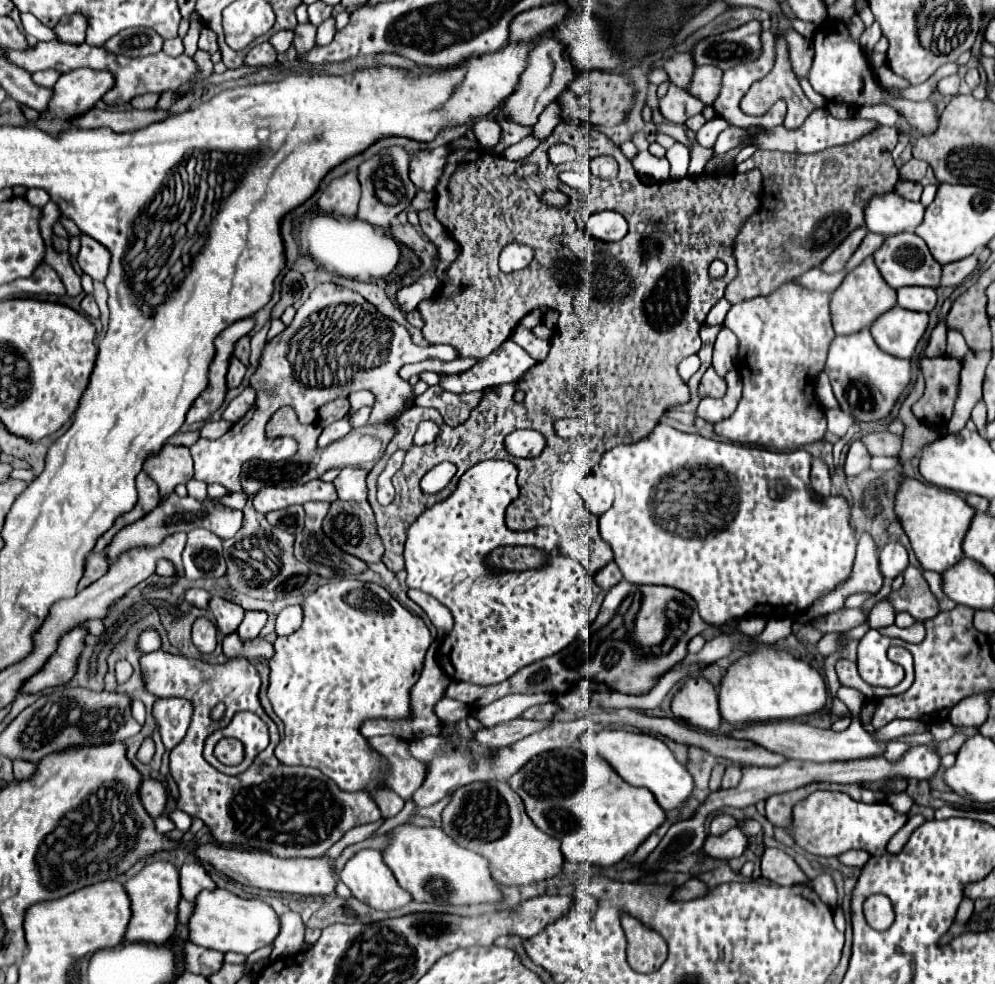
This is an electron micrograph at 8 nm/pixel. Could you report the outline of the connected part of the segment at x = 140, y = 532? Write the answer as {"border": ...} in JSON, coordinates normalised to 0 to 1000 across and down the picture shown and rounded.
{"border":[[[170,502],[168,506],[164,506],[160,510],[160,514],[156,518],[152,518],[148,524],[136,528],[136,533],[128,533],[126,537],[122,537],[112,553],[108,555],[108,567],[110,571],[116,571],[120,567],[120,561],[126,561],[128,557],[144,557],[144,555],[160,555],[166,545],[174,543],[174,541],[190,541],[194,537],[208,537],[212,539],[214,543],[218,543],[222,549],[228,549],[232,545],[236,545],[236,541],[242,537],[244,533],[244,520],[242,518],[232,518],[232,516],[226,516],[214,508],[206,508],[206,510],[200,510],[200,508],[194,508],[194,506],[180,506],[178,502]]]}

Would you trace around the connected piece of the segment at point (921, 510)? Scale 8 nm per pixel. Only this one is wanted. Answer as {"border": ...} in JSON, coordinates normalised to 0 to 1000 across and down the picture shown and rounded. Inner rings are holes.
{"border":[[[912,486],[902,502],[899,520],[912,541],[918,561],[930,579],[948,583],[968,567],[968,547],[976,535],[980,518],[960,500],[948,500],[942,494],[932,494],[920,486]]]}

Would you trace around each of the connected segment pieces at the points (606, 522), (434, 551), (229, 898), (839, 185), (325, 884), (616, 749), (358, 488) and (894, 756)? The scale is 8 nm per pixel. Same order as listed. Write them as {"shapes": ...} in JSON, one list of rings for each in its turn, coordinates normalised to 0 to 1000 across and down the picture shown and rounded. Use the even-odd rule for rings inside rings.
{"shapes":[[[[588,423],[558,429],[558,438],[565,445],[579,444],[590,437],[591,472],[585,470],[585,460],[574,459],[574,465],[564,462],[563,467],[568,474],[565,474],[564,485],[558,488],[558,494],[553,494],[552,519],[561,519],[562,522],[562,518],[574,512],[584,514],[586,504],[582,502],[582,496],[594,480],[599,481],[602,473],[604,480],[618,494],[618,508],[608,522],[600,524],[600,533],[604,535],[606,549],[614,555],[628,589],[636,593],[668,593],[686,600],[701,612],[705,628],[721,636],[729,634],[733,628],[747,626],[799,626],[853,589],[861,561],[859,539],[853,530],[855,516],[847,504],[822,506],[811,494],[815,492],[815,461],[807,455],[797,459],[753,455],[713,447],[703,441],[688,441],[670,431],[660,431],[650,445],[636,451],[616,453],[600,463],[594,459],[592,429]],[[775,492],[791,494],[787,502],[781,504],[775,500]]],[[[487,467],[477,472],[461,488],[451,508],[443,508],[429,516],[413,533],[409,543],[407,551],[409,596],[433,604],[443,614],[447,614],[457,626],[457,636],[447,646],[441,659],[441,675],[453,691],[463,691],[481,697],[502,695],[514,689],[526,677],[564,663],[579,649],[592,651],[593,634],[600,627],[609,604],[580,569],[565,564],[561,564],[561,571],[556,569],[542,579],[528,581],[495,579],[487,571],[487,567],[502,555],[532,553],[538,557],[546,557],[548,561],[558,561],[560,557],[562,547],[556,537],[536,537],[530,541],[514,541],[514,537],[510,537],[508,518],[522,504],[520,480],[522,478],[512,467]]],[[[204,904],[196,915],[196,927],[190,935],[190,955],[198,961],[214,963],[220,967],[252,970],[264,961],[272,961],[280,951],[282,935],[280,929],[264,915],[246,915],[230,904]]],[[[881,128],[871,138],[865,138],[863,142],[857,142],[855,146],[837,148],[827,154],[819,157],[791,157],[791,154],[773,154],[773,152],[761,152],[755,161],[745,165],[739,173],[751,175],[757,171],[763,171],[767,177],[767,199],[765,199],[765,211],[759,215],[749,230],[745,232],[741,244],[739,244],[739,262],[741,262],[741,280],[731,289],[729,303],[735,309],[759,303],[759,301],[771,301],[775,299],[783,289],[789,285],[803,283],[813,272],[825,268],[845,246],[847,242],[857,236],[859,232],[867,230],[869,209],[877,199],[887,199],[897,193],[904,179],[912,183],[926,183],[934,171],[930,163],[916,161],[912,167],[908,167],[906,173],[899,171],[895,154],[902,146],[902,132],[897,128]]],[[[206,858],[198,862],[198,872],[202,876],[210,876],[220,886],[228,888],[230,892],[242,896],[244,900],[262,902],[262,904],[274,904],[274,907],[290,907],[290,909],[307,909],[307,911],[329,911],[337,907],[339,900],[339,886],[337,886],[337,874],[327,870],[321,872],[278,872],[270,866],[260,864],[234,864],[234,862],[222,862],[214,858]]],[[[632,742],[588,744],[582,750],[582,760],[588,766],[596,764],[606,768],[610,774],[614,774],[616,783],[634,799],[652,801],[668,825],[684,823],[698,801],[698,795],[692,783],[684,774],[680,774],[680,770],[670,760],[670,756],[660,748],[650,748],[642,744],[632,744]]],[[[345,476],[345,508],[369,508],[369,480],[361,476]]],[[[897,752],[897,754],[893,754],[893,760],[891,760],[891,764],[889,764],[887,768],[891,772],[899,774],[899,772],[904,772],[912,762],[914,762],[914,756],[904,754],[904,752]]]]}

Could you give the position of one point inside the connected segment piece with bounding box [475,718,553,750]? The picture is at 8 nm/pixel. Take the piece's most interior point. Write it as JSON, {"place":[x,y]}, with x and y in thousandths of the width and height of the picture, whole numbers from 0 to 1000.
{"place":[509,746]}

